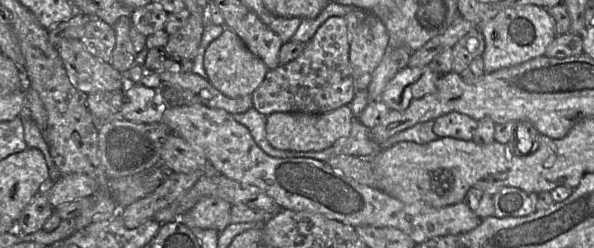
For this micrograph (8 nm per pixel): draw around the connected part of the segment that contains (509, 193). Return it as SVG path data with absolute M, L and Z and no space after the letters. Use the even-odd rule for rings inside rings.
M503 187L492 195L493 216L497 218L527 216L537 211L537 194L515 187Z

